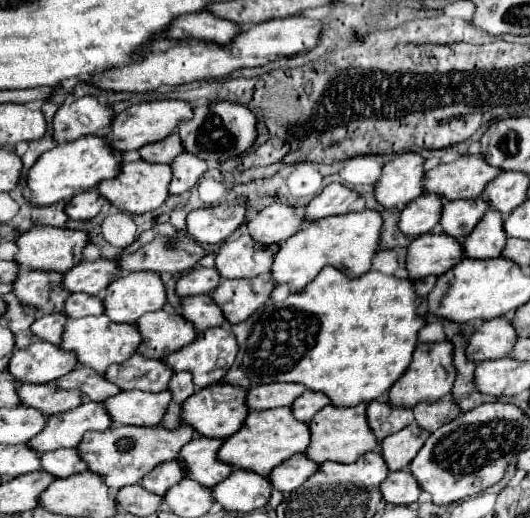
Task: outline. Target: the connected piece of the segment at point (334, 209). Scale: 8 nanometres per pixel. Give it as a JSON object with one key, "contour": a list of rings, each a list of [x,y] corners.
{"contour":[[[328,184],[304,210],[304,222],[316,222],[328,216],[348,214],[358,194],[342,184]]]}

